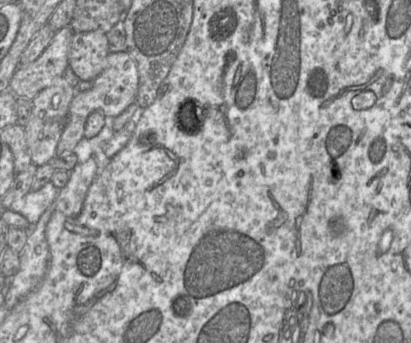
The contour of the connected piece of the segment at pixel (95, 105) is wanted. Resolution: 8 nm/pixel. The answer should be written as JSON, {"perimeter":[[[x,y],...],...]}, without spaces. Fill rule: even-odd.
{"perimeter":[[[127,51],[109,53],[101,73],[94,79],[92,88],[77,91],[70,103],[67,123],[56,148],[56,157],[73,152],[77,144],[84,138],[84,128],[88,116],[100,111],[105,117],[117,117],[131,104],[136,102],[139,83],[139,72],[135,60]]]}

